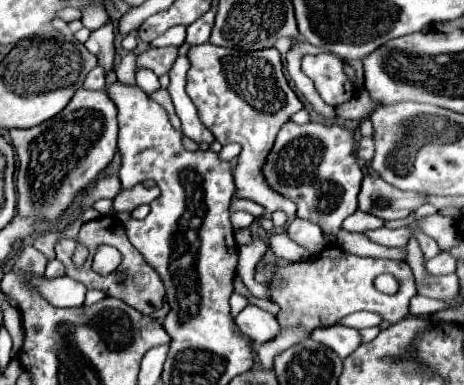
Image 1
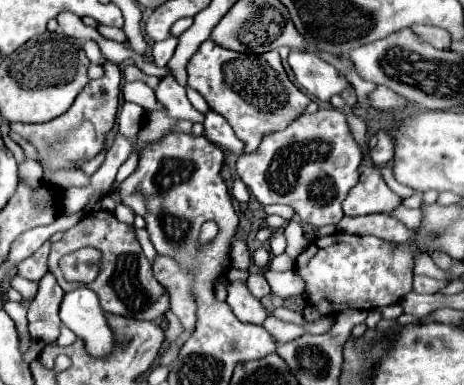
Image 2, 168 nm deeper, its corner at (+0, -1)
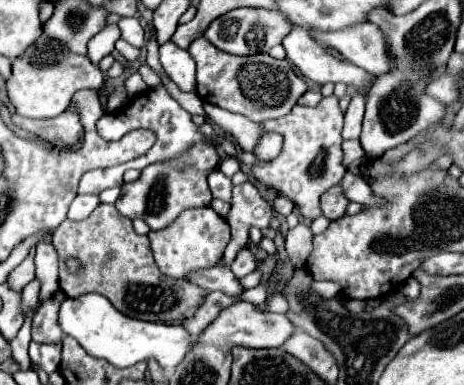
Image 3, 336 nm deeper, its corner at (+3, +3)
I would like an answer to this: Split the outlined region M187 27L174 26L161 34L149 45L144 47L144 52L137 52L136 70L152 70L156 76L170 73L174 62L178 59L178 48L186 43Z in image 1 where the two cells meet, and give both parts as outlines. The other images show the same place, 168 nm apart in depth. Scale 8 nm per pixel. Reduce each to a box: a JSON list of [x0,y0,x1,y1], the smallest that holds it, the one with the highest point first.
[[149,25,187,48],[136,46,178,76]]

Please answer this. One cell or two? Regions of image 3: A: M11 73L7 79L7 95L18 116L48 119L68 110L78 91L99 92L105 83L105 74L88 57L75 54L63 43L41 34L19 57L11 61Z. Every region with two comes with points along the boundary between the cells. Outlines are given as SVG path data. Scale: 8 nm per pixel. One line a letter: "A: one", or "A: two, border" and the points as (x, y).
A: one

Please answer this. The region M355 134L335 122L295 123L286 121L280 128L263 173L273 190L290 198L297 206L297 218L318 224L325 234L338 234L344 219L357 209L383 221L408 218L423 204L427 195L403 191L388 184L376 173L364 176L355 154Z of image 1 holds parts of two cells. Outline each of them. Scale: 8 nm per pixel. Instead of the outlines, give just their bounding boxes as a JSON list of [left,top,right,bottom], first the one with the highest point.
[[263,121,365,234],[358,172,427,221]]

